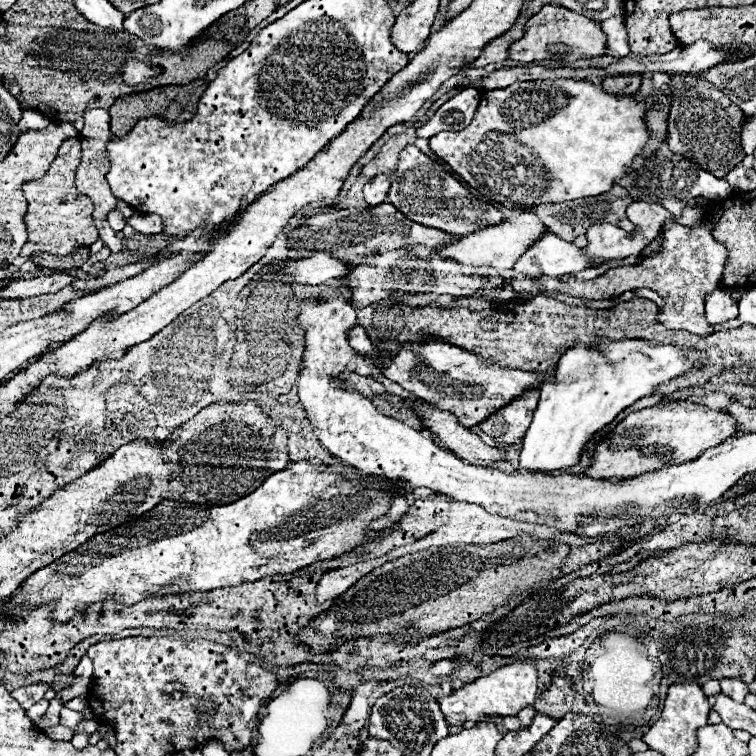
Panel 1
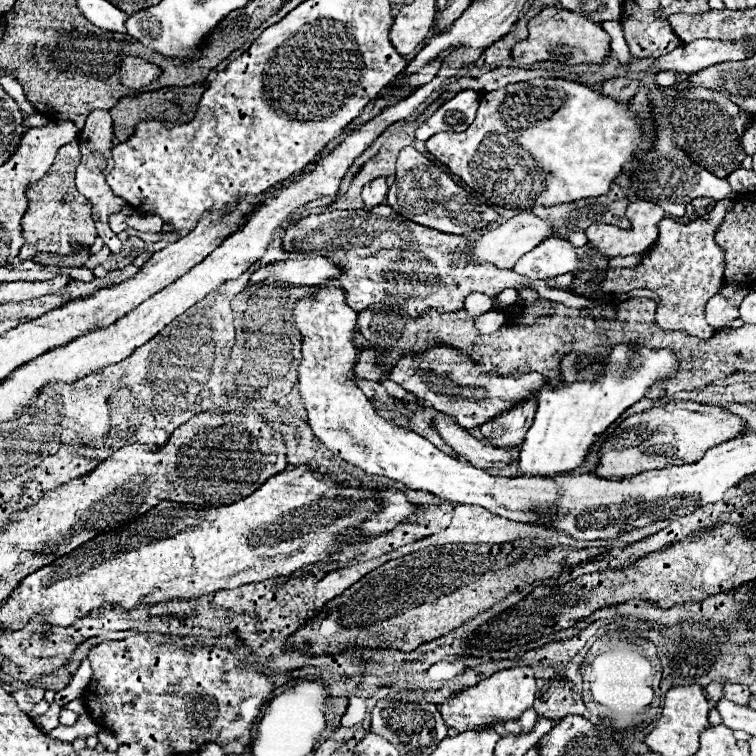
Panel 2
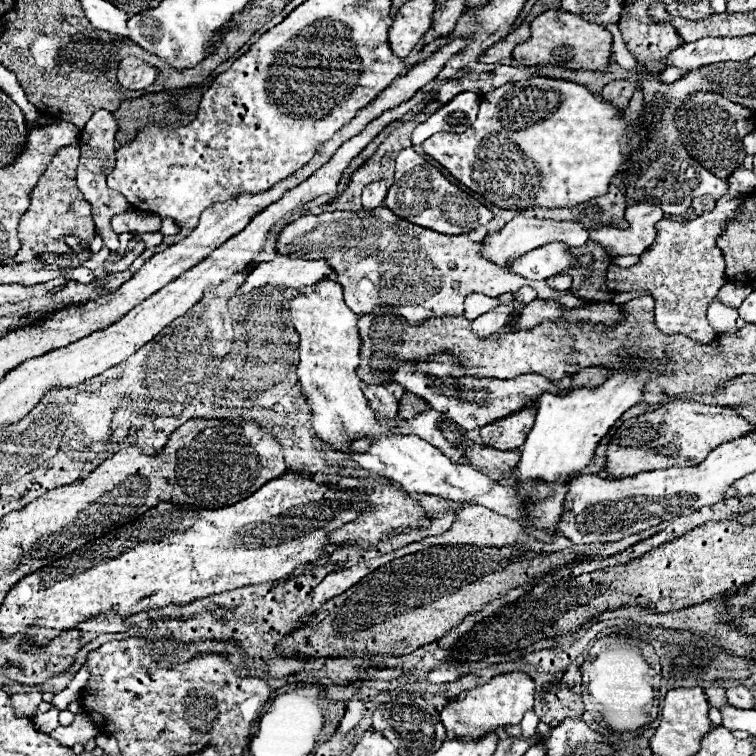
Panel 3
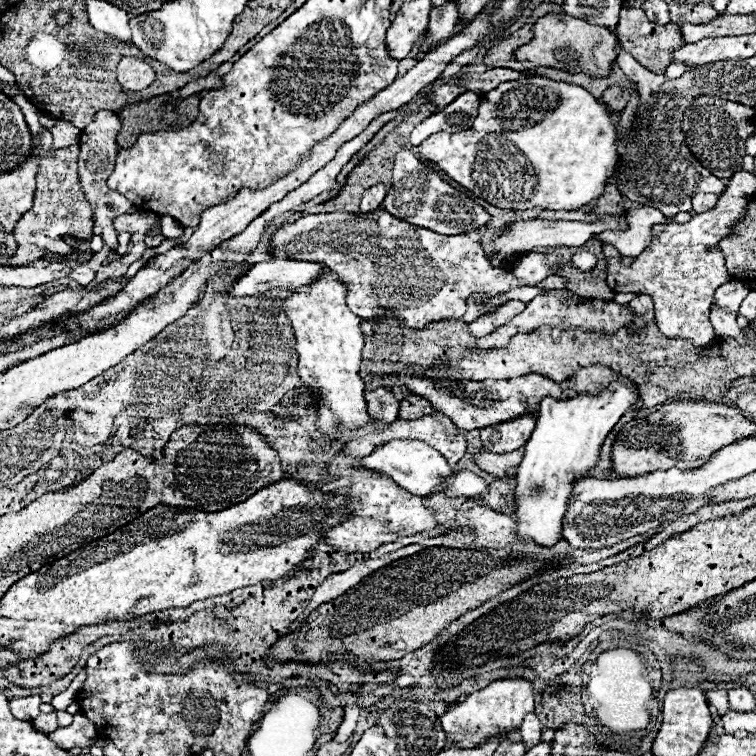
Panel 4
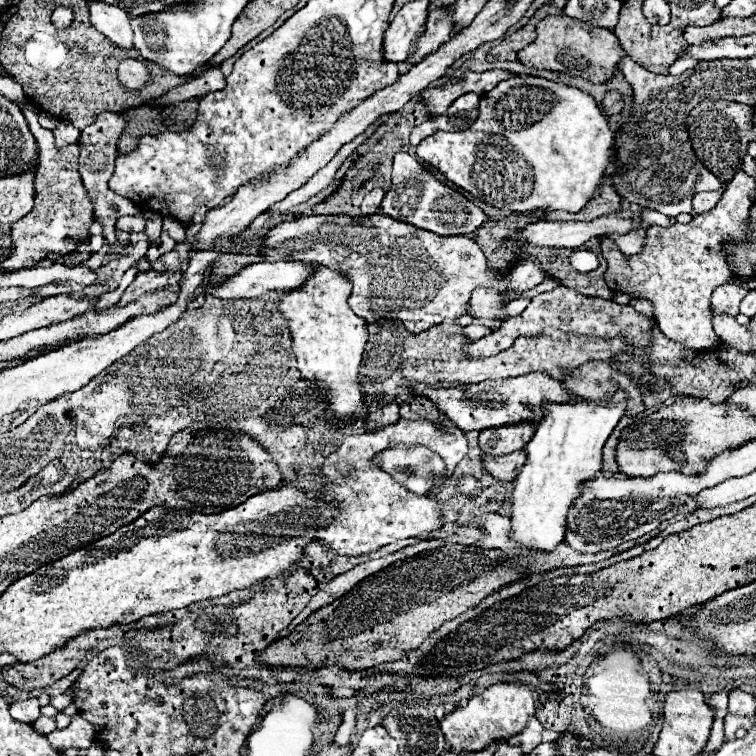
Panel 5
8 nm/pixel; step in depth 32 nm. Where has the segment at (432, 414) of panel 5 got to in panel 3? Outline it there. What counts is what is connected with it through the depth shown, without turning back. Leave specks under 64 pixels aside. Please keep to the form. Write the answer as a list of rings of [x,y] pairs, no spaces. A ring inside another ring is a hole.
[[[406,392],[404,398],[400,400],[400,418],[414,418],[414,416],[426,412],[426,410],[430,410],[428,402],[422,400],[422,398],[418,398],[416,394]]]

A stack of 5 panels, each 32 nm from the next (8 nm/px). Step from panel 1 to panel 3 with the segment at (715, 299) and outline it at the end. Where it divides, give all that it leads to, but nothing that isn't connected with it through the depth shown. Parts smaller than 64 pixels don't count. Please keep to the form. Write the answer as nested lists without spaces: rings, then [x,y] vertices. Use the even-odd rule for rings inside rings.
[[[712,300],[708,306],[708,322],[712,324],[716,334],[734,334],[738,332],[735,324],[735,310],[729,306],[720,304],[718,300]]]

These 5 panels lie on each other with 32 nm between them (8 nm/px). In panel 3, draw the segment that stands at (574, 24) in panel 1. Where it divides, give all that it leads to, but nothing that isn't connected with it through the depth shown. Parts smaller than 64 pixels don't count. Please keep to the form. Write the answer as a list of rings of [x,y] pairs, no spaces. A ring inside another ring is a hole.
[[[548,10],[530,24],[530,32],[532,32],[532,38],[526,44],[516,46],[512,52],[512,58],[518,60],[522,66],[552,64],[568,70],[604,72],[610,64],[612,44],[614,44],[614,38],[610,36],[610,32],[606,32],[604,26],[590,24],[576,14]]]

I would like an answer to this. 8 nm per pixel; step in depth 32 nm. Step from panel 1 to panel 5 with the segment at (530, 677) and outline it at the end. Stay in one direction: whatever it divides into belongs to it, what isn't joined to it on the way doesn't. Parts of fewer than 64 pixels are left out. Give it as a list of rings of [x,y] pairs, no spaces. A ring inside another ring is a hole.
[[[494,684],[484,694],[470,698],[464,708],[448,714],[440,728],[448,748],[454,748],[454,752],[478,752],[486,744],[508,742],[512,736],[524,732],[530,716],[534,716],[534,698],[526,684]]]

